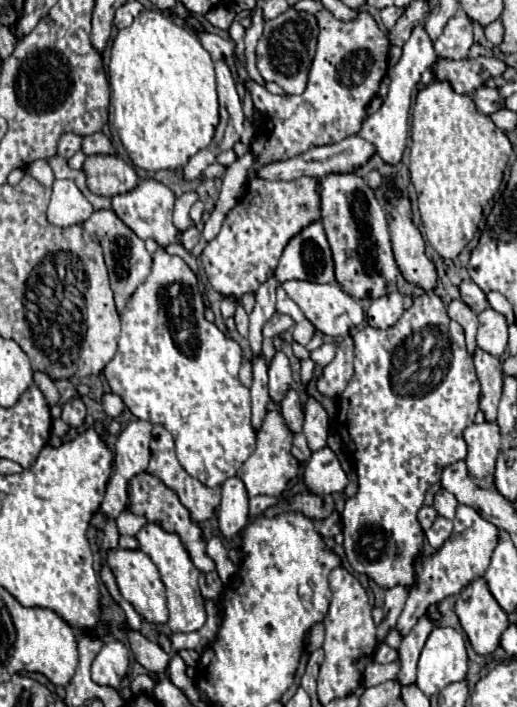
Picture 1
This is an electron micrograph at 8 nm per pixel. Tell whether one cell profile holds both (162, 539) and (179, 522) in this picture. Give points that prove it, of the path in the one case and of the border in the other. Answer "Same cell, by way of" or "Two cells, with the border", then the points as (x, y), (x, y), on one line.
Two cells, with the border (147, 522), (161, 522), (166, 530), (176, 532), (188, 549), (196, 568), (201, 573)

